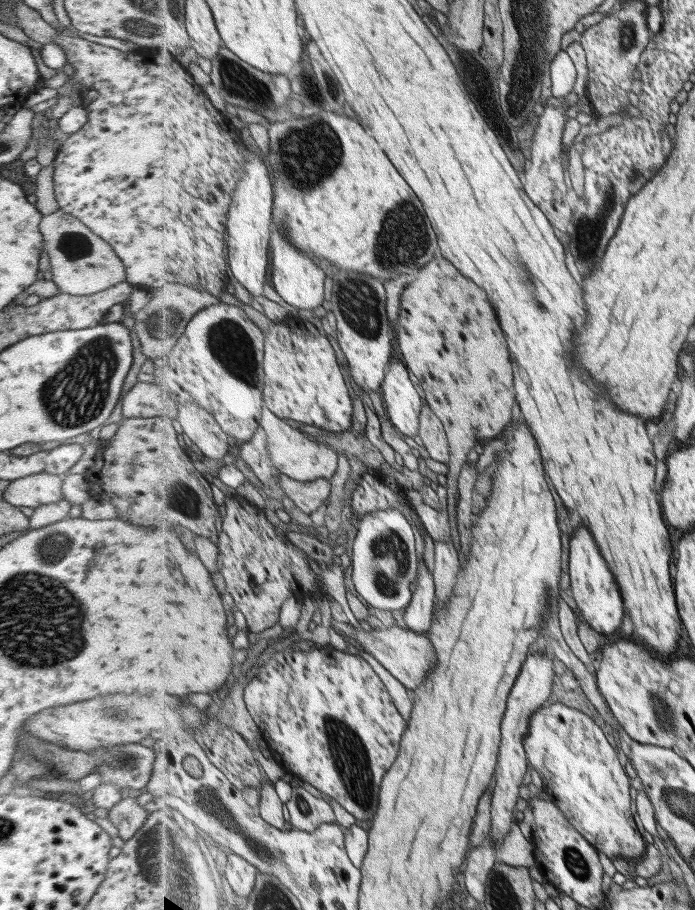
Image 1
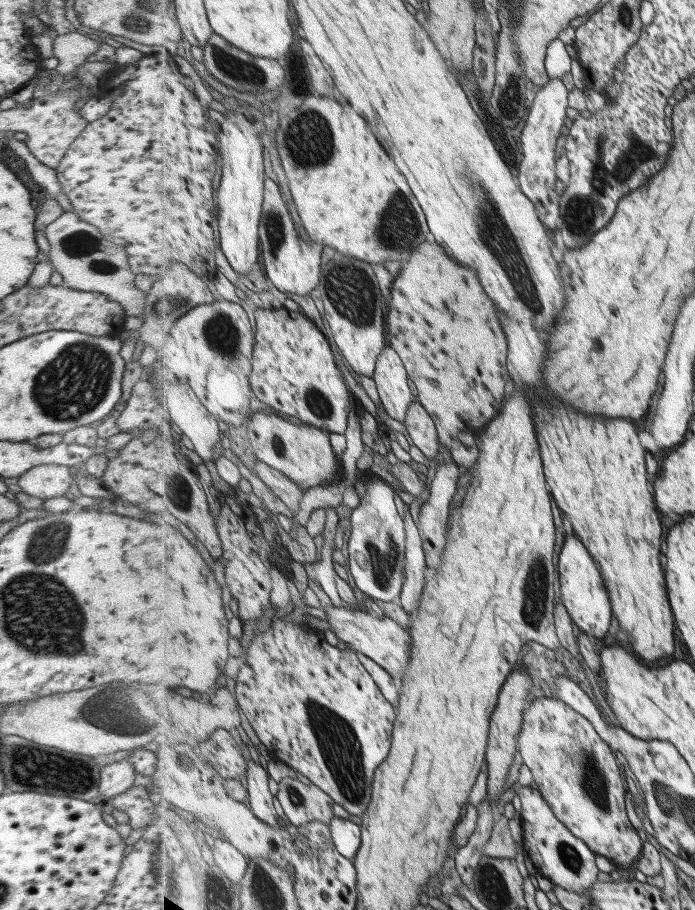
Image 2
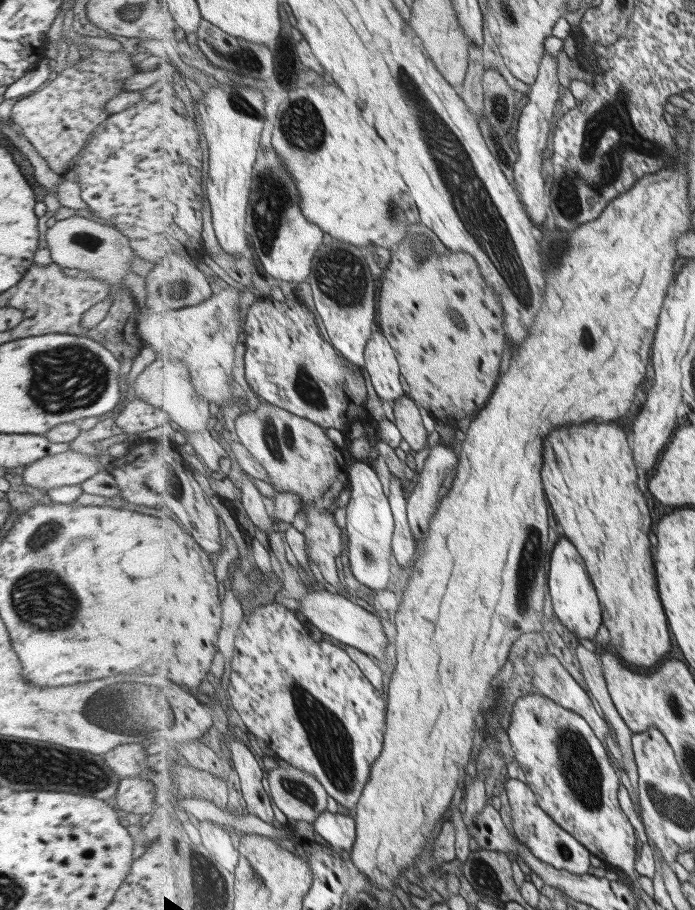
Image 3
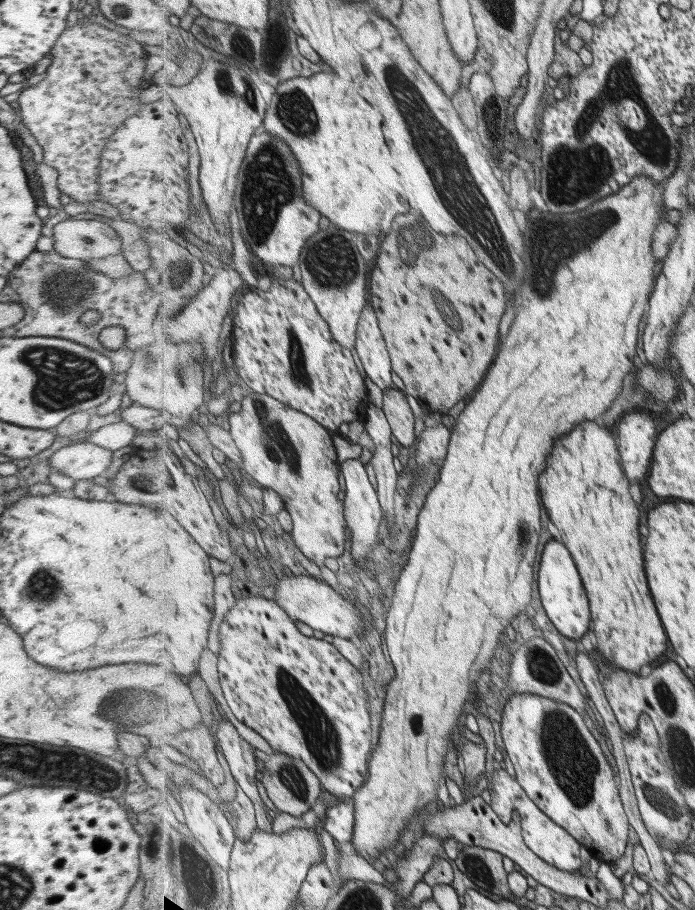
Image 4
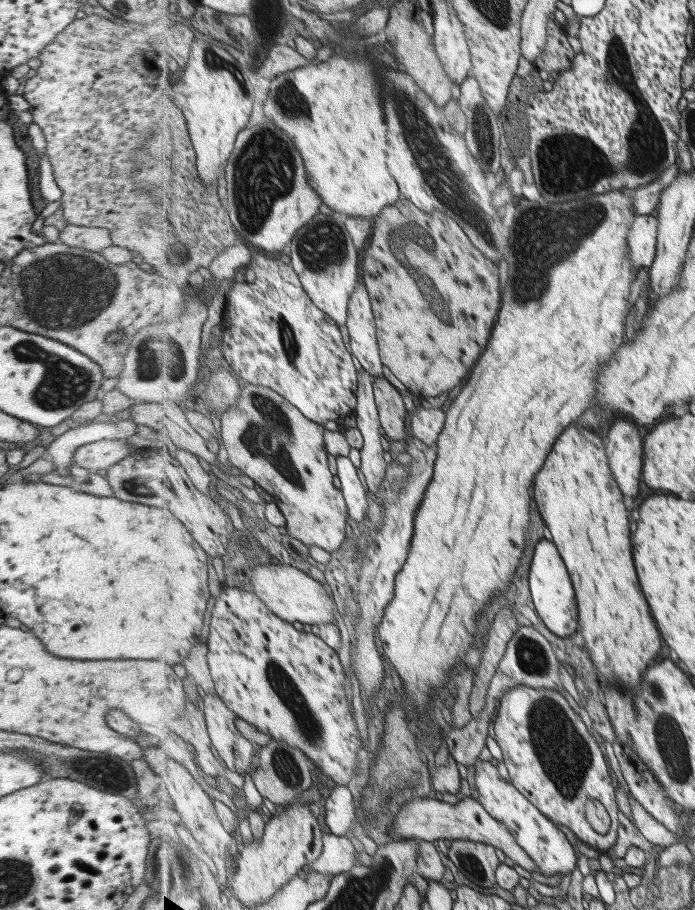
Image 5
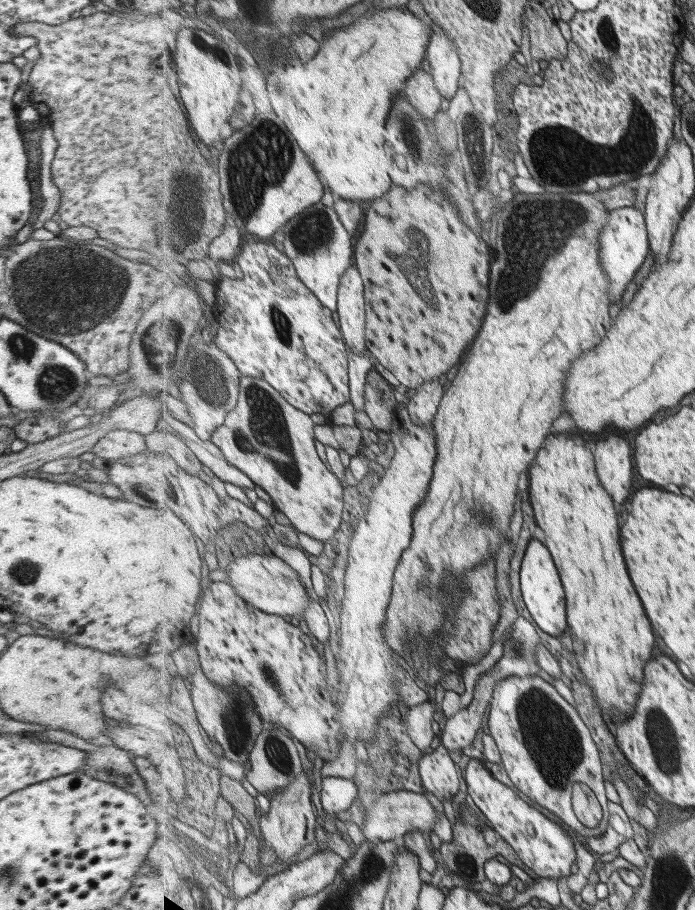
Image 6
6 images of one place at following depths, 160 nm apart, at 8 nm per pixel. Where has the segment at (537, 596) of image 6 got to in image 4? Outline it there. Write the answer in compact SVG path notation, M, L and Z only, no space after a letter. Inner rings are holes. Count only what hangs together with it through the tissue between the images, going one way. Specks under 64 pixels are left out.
M551 539L543 550L543 561L539 568L539 594L548 618L565 637L573 640L583 638L593 629L590 600L583 584L578 565L563 542Z

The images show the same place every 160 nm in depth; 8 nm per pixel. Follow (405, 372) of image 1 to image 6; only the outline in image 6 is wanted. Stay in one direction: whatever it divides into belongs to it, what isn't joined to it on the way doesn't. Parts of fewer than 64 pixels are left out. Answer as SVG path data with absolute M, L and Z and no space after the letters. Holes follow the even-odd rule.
M352 263L341 279L338 294L340 327L347 346L361 355L367 350L367 310L365 310L365 284L359 270Z

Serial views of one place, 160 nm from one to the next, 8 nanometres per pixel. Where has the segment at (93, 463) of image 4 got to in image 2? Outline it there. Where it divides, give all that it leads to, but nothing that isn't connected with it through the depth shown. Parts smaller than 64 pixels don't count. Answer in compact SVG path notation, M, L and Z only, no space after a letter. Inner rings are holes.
M39 464L17 477L17 486L23 494L47 500L61 497L73 484L69 466Z

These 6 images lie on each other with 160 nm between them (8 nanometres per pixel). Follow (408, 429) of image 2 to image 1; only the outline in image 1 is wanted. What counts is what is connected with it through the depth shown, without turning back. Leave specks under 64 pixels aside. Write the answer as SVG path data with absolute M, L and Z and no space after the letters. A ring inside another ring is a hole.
M427 404L423 405L420 416L420 439L429 456L445 465L451 460L452 446L443 421Z

